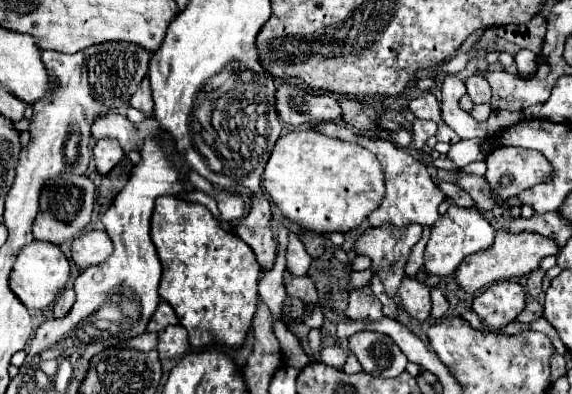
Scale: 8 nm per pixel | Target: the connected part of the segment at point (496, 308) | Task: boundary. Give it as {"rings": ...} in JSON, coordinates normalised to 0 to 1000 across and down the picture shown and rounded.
{"rings":[[[869,713],[827,764],[827,789],[858,830],[876,835],[918,784],[918,739],[900,713]]]}

